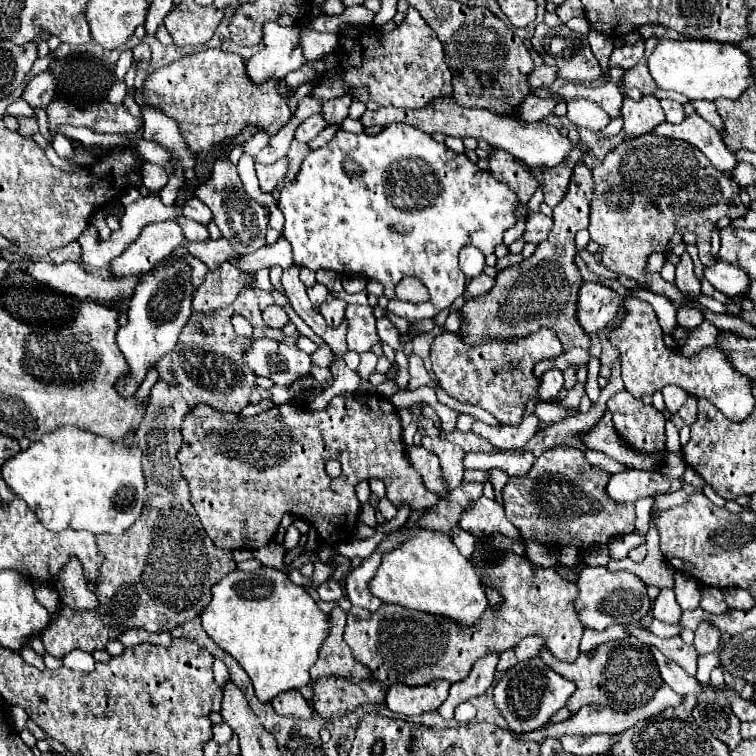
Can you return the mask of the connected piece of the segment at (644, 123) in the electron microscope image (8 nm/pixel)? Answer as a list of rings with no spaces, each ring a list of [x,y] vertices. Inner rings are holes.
[[[644,96],[640,102],[626,98],[622,106],[622,116],[624,116],[622,132],[626,136],[642,136],[646,132],[652,132],[654,126],[666,120],[660,102],[654,96]]]

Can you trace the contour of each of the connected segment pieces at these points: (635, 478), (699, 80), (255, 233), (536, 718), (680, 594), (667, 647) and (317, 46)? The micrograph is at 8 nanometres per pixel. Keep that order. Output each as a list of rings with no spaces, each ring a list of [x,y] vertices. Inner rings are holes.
[[[624,470],[612,474],[608,480],[608,496],[616,502],[636,502],[644,496],[656,496],[666,492],[676,492],[682,488],[682,480],[664,478],[652,470]]]
[[[662,38],[654,52],[648,56],[648,72],[656,86],[662,90],[674,90],[690,100],[736,100],[754,84],[752,68],[746,52],[734,44],[712,40],[666,40]]]
[[[226,156],[220,158],[214,164],[212,176],[206,184],[194,188],[194,196],[200,198],[202,202],[206,202],[214,214],[214,224],[218,224],[222,236],[230,242],[230,246],[234,248],[234,252],[238,254],[250,254],[262,246],[266,246],[264,234],[266,234],[266,226],[268,226],[268,210],[254,202],[242,188],[242,182],[238,178],[236,166],[232,166]]]
[[[538,656],[526,662],[518,662],[516,666],[508,668],[500,682],[494,686],[494,704],[498,714],[506,720],[508,730],[516,734],[524,734],[544,726],[552,714],[556,714],[566,700],[572,696],[576,686],[550,670]]]
[[[680,572],[674,574],[674,594],[678,604],[682,606],[682,610],[694,610],[700,606],[700,590],[698,590],[698,582],[690,580],[690,578],[682,578]]]
[[[628,626],[630,634],[634,638],[638,638],[640,642],[648,642],[652,646],[656,646],[666,658],[670,658],[672,662],[676,662],[678,666],[682,666],[690,676],[696,674],[696,650],[692,644],[684,644],[680,636],[674,636],[674,638],[668,638],[668,640],[662,640],[650,632],[646,632],[644,628],[640,626]]]
[[[302,30],[300,32],[300,46],[302,46],[306,60],[318,60],[338,46],[338,34]]]

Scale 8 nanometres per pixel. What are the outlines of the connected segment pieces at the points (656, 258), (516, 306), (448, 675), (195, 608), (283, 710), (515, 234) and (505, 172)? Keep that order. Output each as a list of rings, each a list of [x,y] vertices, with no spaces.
[[[661,252],[652,254],[647,261],[647,270],[649,272],[659,273],[666,262],[666,258]]]
[[[576,164],[570,190],[564,200],[554,208],[554,228],[548,234],[548,240],[540,242],[530,258],[524,258],[516,266],[500,270],[496,276],[496,284],[488,294],[466,300],[464,306],[458,310],[462,316],[458,334],[464,338],[464,342],[474,346],[476,342],[484,342],[484,338],[522,338],[524,334],[536,332],[540,326],[548,326],[560,338],[564,352],[568,352],[572,346],[580,346],[586,350],[592,346],[590,334],[582,330],[576,318],[582,276],[578,272],[578,266],[574,264],[574,236],[580,228],[588,228],[592,188],[592,172],[584,164]]]
[[[506,554],[502,558],[498,558],[498,562],[492,562],[492,566],[486,566],[488,570],[482,570],[480,566],[476,568],[478,574],[486,576],[488,580],[492,580],[490,584],[504,596],[504,602],[500,606],[500,610],[486,610],[484,616],[480,618],[480,622],[476,622],[470,628],[460,628],[458,624],[450,622],[448,618],[442,616],[434,616],[434,614],[422,614],[410,608],[402,608],[396,604],[382,604],[376,612],[364,610],[364,608],[356,608],[352,606],[348,612],[348,622],[346,622],[346,630],[344,630],[344,642],[350,646],[352,656],[364,664],[370,670],[370,678],[368,680],[360,680],[354,682],[350,678],[342,678],[342,676],[320,676],[314,684],[314,696],[312,696],[312,706],[314,710],[326,718],[332,720],[334,716],[346,716],[350,712],[354,712],[358,706],[364,704],[384,704],[386,702],[386,690],[392,684],[406,684],[406,686],[426,686],[434,680],[448,680],[448,682],[460,682],[464,680],[474,662],[478,658],[482,658],[488,652],[504,652],[508,648],[518,646],[518,642],[526,636],[540,636],[546,640],[546,648],[562,662],[572,662],[578,658],[578,644],[582,638],[582,624],[574,612],[572,600],[576,598],[578,590],[576,584],[562,580],[554,568],[538,568],[534,570],[532,564],[516,554]]]
[[[158,380],[152,386],[148,402],[146,402],[144,418],[136,430],[136,444],[142,450],[146,506],[140,518],[124,534],[98,534],[96,536],[96,546],[104,554],[104,566],[100,568],[100,582],[96,582],[96,592],[94,592],[98,596],[98,606],[96,610],[78,612],[60,600],[58,616],[42,634],[46,652],[52,654],[54,658],[60,660],[70,650],[84,650],[84,652],[102,650],[106,648],[106,642],[116,640],[120,634],[132,628],[144,628],[148,632],[170,632],[176,626],[200,616],[204,606],[208,606],[210,602],[210,594],[212,594],[210,588],[216,582],[220,582],[226,574],[236,570],[232,552],[216,548],[206,536],[190,504],[188,484],[180,476],[180,462],[176,460],[176,454],[182,444],[180,426],[188,410],[190,408],[188,404],[184,404],[184,398],[176,390],[176,386],[168,386],[164,380]]]
[[[298,690],[282,692],[270,704],[276,710],[276,714],[292,716],[292,718],[302,718],[302,720],[312,718],[312,712],[314,712],[312,706],[302,698],[302,694]]]
[[[516,220],[516,224],[504,232],[504,244],[510,246],[510,244],[512,244],[514,240],[518,240],[522,234],[524,234],[524,220]]]
[[[504,150],[490,152],[490,174],[498,182],[512,186],[512,192],[522,204],[528,204],[534,190],[538,188],[538,180],[516,158],[512,158],[512,154]]]

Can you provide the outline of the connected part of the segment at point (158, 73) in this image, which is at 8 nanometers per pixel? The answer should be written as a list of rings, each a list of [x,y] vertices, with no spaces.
[[[202,50],[148,74],[134,98],[140,108],[154,106],[176,120],[190,152],[200,154],[238,136],[246,126],[274,136],[292,118],[286,98],[276,92],[276,84],[276,80],[258,86],[252,84],[244,70],[244,58],[238,54]]]

